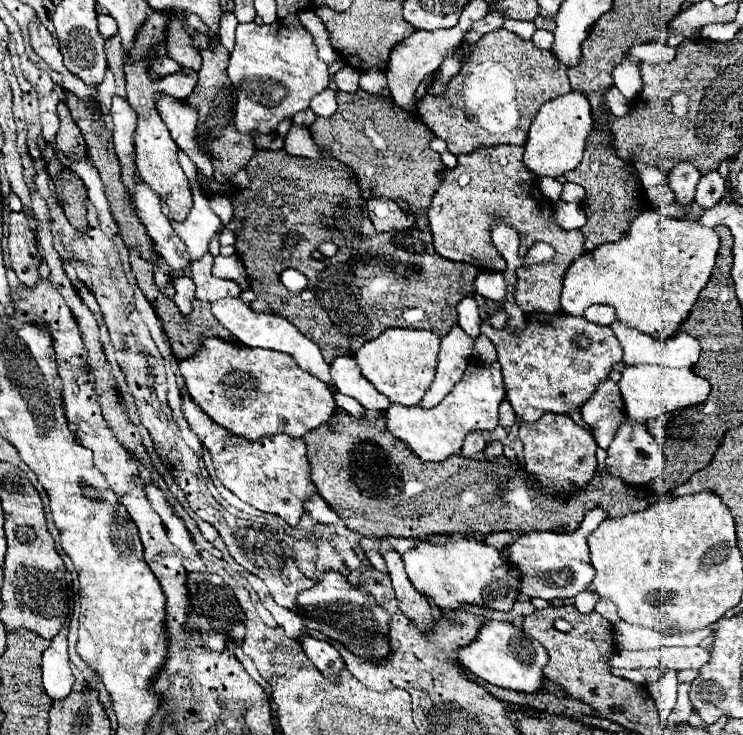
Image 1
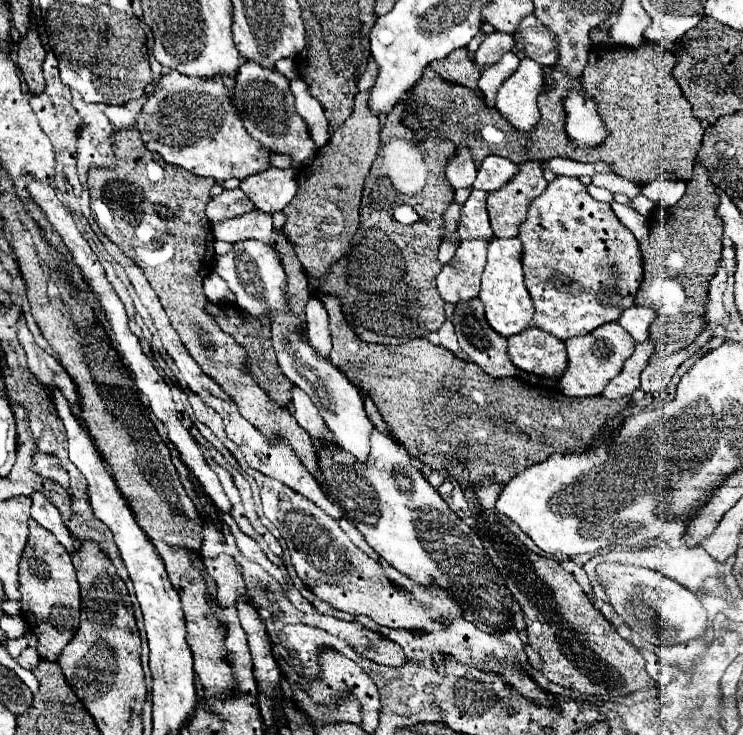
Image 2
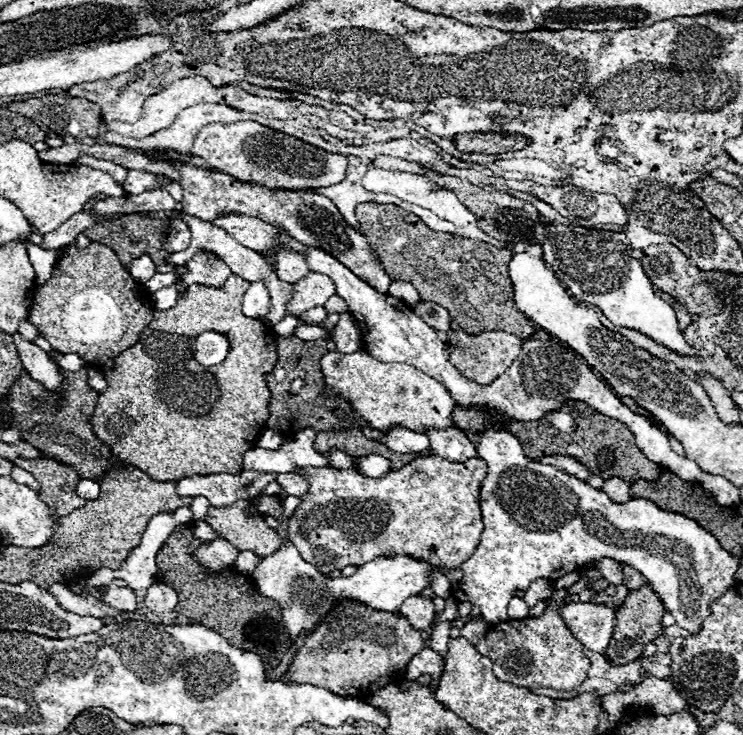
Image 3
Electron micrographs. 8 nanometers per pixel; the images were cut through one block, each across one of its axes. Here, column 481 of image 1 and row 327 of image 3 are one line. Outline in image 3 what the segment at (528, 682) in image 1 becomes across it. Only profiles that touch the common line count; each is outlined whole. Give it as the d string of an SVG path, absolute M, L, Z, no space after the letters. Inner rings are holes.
M548 224L546 230L548 236L540 242L542 260L548 262L576 300L598 306L614 326L640 330L678 354L694 354L678 328L672 306L654 294L654 284L644 274L640 260L632 258L632 246L624 232L588 230L564 224Z

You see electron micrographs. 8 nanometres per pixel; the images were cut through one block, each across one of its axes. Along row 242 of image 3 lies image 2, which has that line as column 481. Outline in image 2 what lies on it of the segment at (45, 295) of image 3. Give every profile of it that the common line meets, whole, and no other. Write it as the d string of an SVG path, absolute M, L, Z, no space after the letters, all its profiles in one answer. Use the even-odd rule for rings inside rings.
M460 48L456 52L452 52L452 56L446 56L444 60L434 60L430 66L444 80L458 82L458 84L474 90L476 94L480 94L480 98L484 98L484 94L478 90L480 70L468 58L468 50L466 48Z

